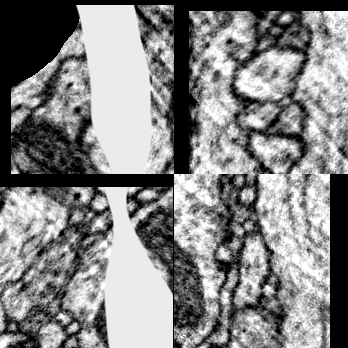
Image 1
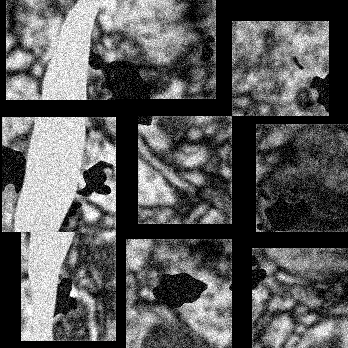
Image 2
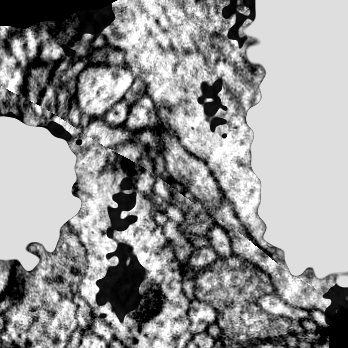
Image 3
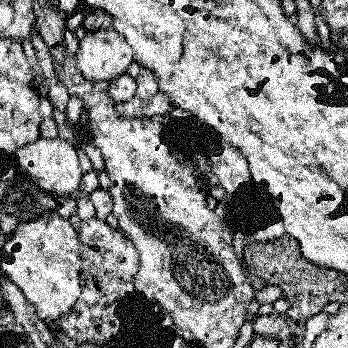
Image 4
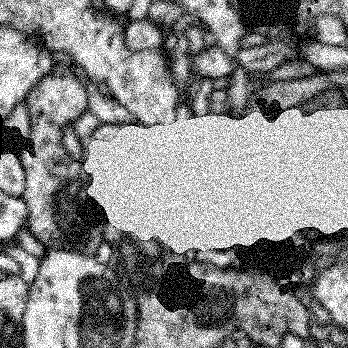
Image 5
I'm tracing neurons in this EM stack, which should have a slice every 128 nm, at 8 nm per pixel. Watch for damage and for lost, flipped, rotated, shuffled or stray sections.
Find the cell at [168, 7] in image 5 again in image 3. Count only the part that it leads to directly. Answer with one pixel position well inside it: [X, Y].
[141, 115]

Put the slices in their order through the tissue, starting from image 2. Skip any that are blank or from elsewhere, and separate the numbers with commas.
2, 5, 1, 4, 3

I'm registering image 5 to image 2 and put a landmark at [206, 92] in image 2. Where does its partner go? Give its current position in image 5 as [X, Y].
[226, 45]

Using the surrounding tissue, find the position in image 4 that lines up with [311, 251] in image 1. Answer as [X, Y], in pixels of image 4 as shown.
[287, 149]

